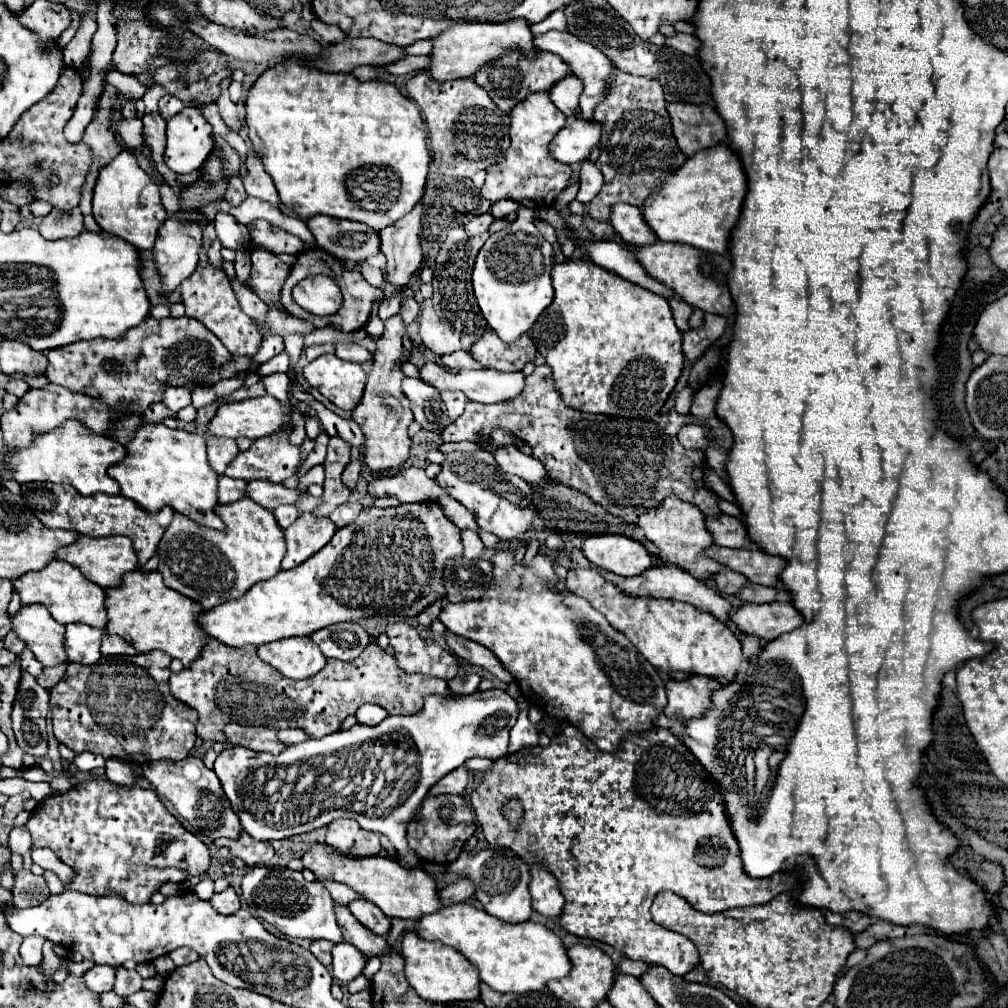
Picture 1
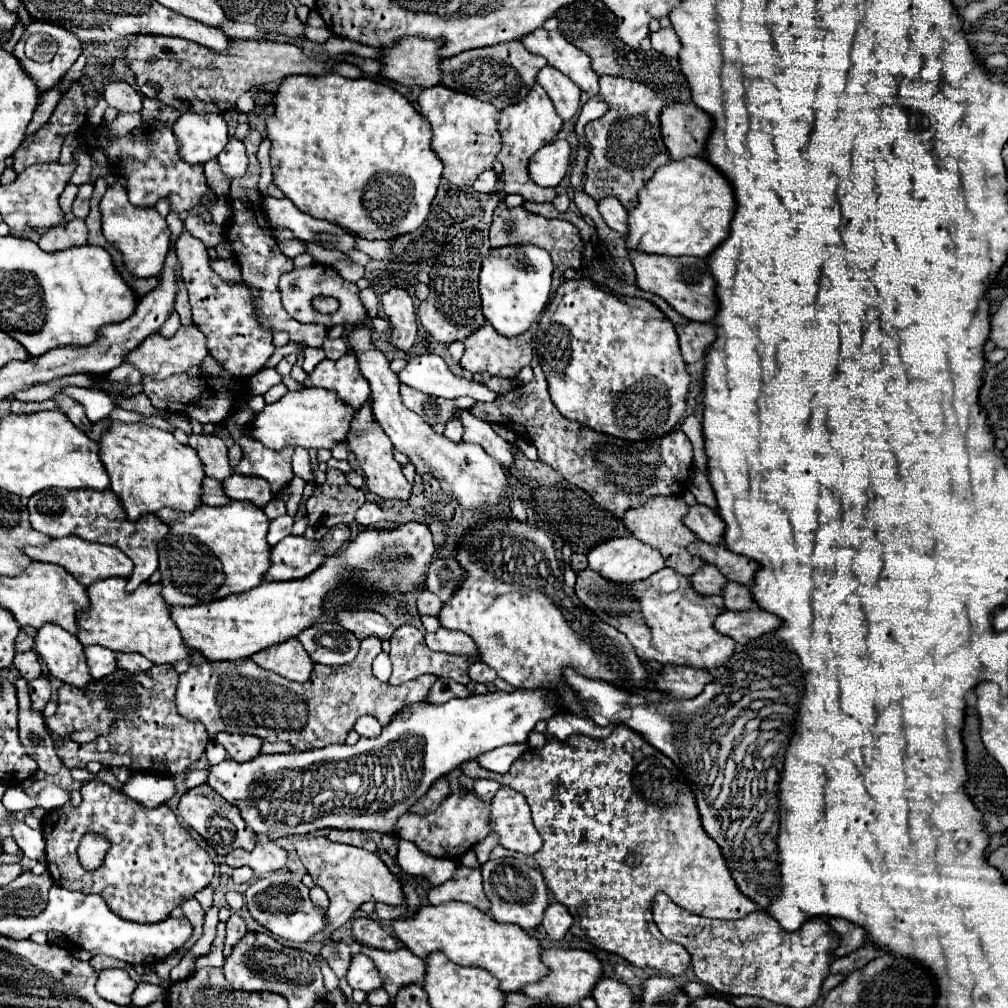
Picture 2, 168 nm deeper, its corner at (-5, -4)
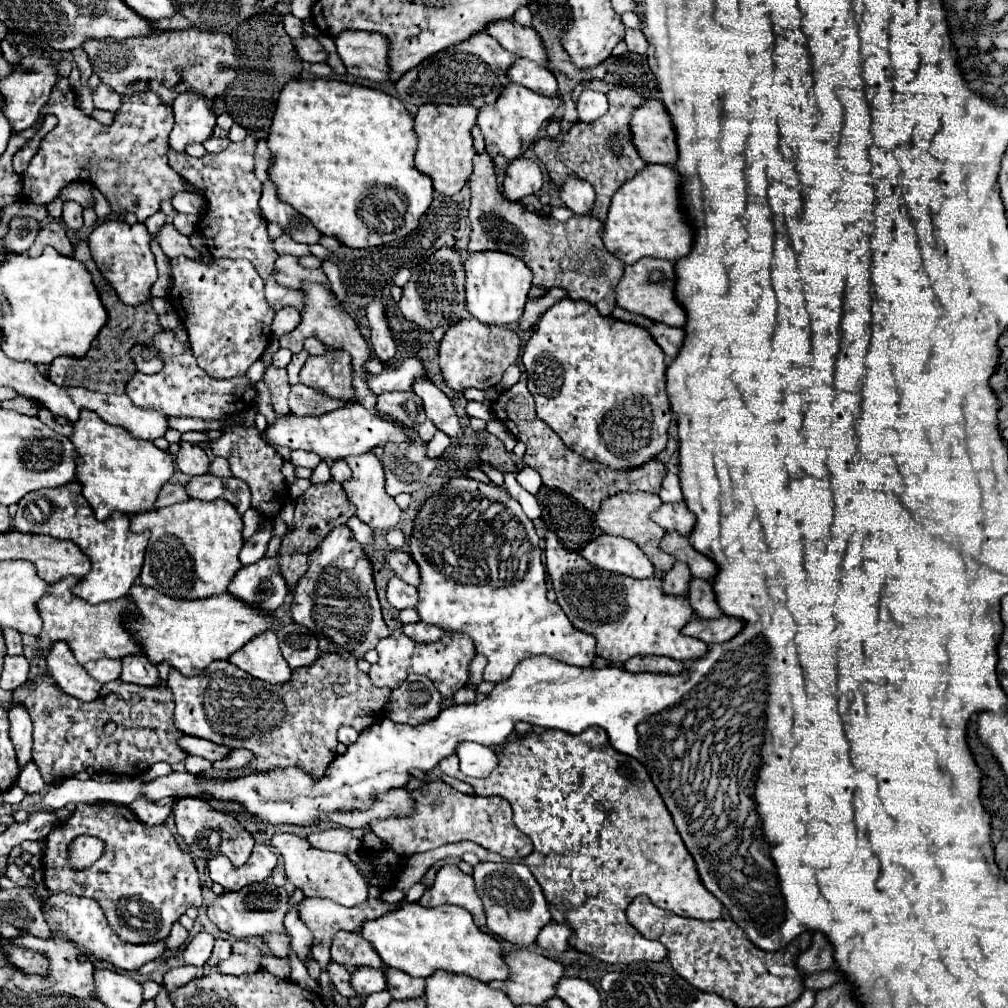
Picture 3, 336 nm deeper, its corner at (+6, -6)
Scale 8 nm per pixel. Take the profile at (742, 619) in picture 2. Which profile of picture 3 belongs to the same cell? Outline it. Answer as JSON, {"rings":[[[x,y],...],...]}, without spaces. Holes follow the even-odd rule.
{"rings":[[[694,616],[684,628],[682,634],[698,638],[706,644],[716,644],[716,642],[728,642],[732,636],[736,636],[742,630],[742,622],[736,618],[720,616],[716,620],[704,620]]]}

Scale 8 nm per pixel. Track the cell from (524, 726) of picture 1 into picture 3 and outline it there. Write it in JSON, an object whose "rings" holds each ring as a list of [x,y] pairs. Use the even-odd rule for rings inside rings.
{"rings":[[[474,742],[458,744],[456,756],[460,758],[462,774],[474,776],[474,778],[486,778],[498,764],[496,754],[490,748],[484,748]]]}

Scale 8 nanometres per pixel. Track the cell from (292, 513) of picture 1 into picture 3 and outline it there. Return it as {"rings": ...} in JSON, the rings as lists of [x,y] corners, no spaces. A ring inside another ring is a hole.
{"rings":[[[266,520],[266,526],[264,526],[262,530],[258,530],[258,532],[244,544],[244,548],[240,550],[240,562],[242,562],[242,566],[254,564],[256,560],[264,558],[270,538],[272,538],[272,524],[270,524],[270,520]]]}

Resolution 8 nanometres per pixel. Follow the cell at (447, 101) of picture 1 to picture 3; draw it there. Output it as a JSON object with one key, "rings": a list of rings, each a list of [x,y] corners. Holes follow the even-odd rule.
{"rings":[[[424,104],[414,122],[416,122],[416,136],[418,136],[418,152],[416,152],[416,168],[432,178],[434,188],[444,196],[458,194],[470,174],[472,174],[472,158],[476,154],[470,128],[476,122],[478,110],[470,104]]]}

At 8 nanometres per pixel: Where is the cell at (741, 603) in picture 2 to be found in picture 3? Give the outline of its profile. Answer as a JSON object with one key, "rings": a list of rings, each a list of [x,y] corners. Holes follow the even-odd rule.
{"rings":[[[692,578],[688,586],[688,602],[696,616],[700,618],[720,618],[722,612],[716,604],[716,596],[712,584],[700,578]]]}

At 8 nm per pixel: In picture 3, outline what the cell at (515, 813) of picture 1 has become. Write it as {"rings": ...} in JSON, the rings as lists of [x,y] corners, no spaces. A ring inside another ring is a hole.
{"rings":[[[434,780],[414,790],[412,800],[416,806],[410,816],[372,820],[370,824],[372,832],[404,858],[462,840],[472,840],[504,858],[518,860],[532,854],[532,840],[514,826],[512,808],[500,796],[468,796],[440,780]]]}

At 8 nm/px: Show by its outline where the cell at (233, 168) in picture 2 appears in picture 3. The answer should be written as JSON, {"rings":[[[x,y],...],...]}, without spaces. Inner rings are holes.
{"rings":[[[210,136],[210,138],[204,142],[204,148],[206,148],[208,152],[220,152],[220,150],[224,150],[228,144],[230,144],[228,138],[214,138],[214,136]]]}

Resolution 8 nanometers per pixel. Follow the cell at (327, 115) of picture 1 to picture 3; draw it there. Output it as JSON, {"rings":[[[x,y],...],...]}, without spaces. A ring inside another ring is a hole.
{"rings":[[[292,80],[288,82],[278,98],[278,106],[274,112],[274,120],[272,120],[272,128],[270,128],[270,136],[268,136],[268,148],[272,150],[272,164],[268,170],[270,180],[276,184],[280,200],[288,202],[292,208],[300,210],[300,214],[304,214],[316,228],[320,234],[324,236],[332,236],[336,238],[340,244],[350,246],[350,248],[372,248],[372,246],[384,246],[396,240],[402,240],[406,234],[410,234],[412,230],[416,230],[420,216],[430,208],[432,204],[432,194],[434,194],[434,186],[432,180],[418,172],[414,166],[414,154],[416,154],[416,132],[414,132],[414,118],[410,116],[410,112],[404,108],[404,104],[398,98],[392,98],[384,92],[366,88],[366,86],[358,86],[358,84],[348,84],[348,82],[340,82],[340,80]]]}

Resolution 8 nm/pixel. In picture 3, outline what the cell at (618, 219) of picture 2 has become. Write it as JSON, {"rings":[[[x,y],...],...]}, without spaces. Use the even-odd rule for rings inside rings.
{"rings":[[[568,178],[560,186],[560,200],[574,212],[574,214],[590,214],[596,192],[590,182],[584,182],[580,178]]]}

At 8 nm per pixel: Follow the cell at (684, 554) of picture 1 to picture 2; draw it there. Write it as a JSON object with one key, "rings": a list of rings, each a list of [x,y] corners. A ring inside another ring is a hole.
{"rings":[[[653,496],[647,500],[645,506],[627,510],[625,518],[623,518],[625,526],[633,532],[633,536],[637,540],[657,548],[661,552],[661,556],[665,558],[665,566],[683,576],[691,576],[703,566],[703,560],[693,558],[687,552],[687,546],[697,540],[697,536],[691,530],[687,530],[687,526],[683,526],[683,518],[687,516],[687,510],[689,510],[689,506],[681,496]]]}

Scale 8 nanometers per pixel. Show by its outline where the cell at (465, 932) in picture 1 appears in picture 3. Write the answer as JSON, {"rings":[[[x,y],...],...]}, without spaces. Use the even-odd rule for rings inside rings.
{"rings":[[[402,904],[394,912],[366,920],[360,934],[372,944],[388,968],[402,970],[410,976],[428,978],[436,970],[446,970],[452,974],[466,974],[480,982],[508,978],[498,940],[482,932],[472,922],[472,914],[460,906],[424,908],[420,904]]]}

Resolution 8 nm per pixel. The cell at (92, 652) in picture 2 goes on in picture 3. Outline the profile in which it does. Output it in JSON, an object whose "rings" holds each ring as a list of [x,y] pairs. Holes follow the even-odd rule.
{"rings":[[[100,658],[100,660],[94,660],[94,662],[88,662],[84,664],[86,672],[106,684],[106,682],[112,682],[112,680],[118,680],[120,678],[120,660],[110,660],[110,658]]]}

